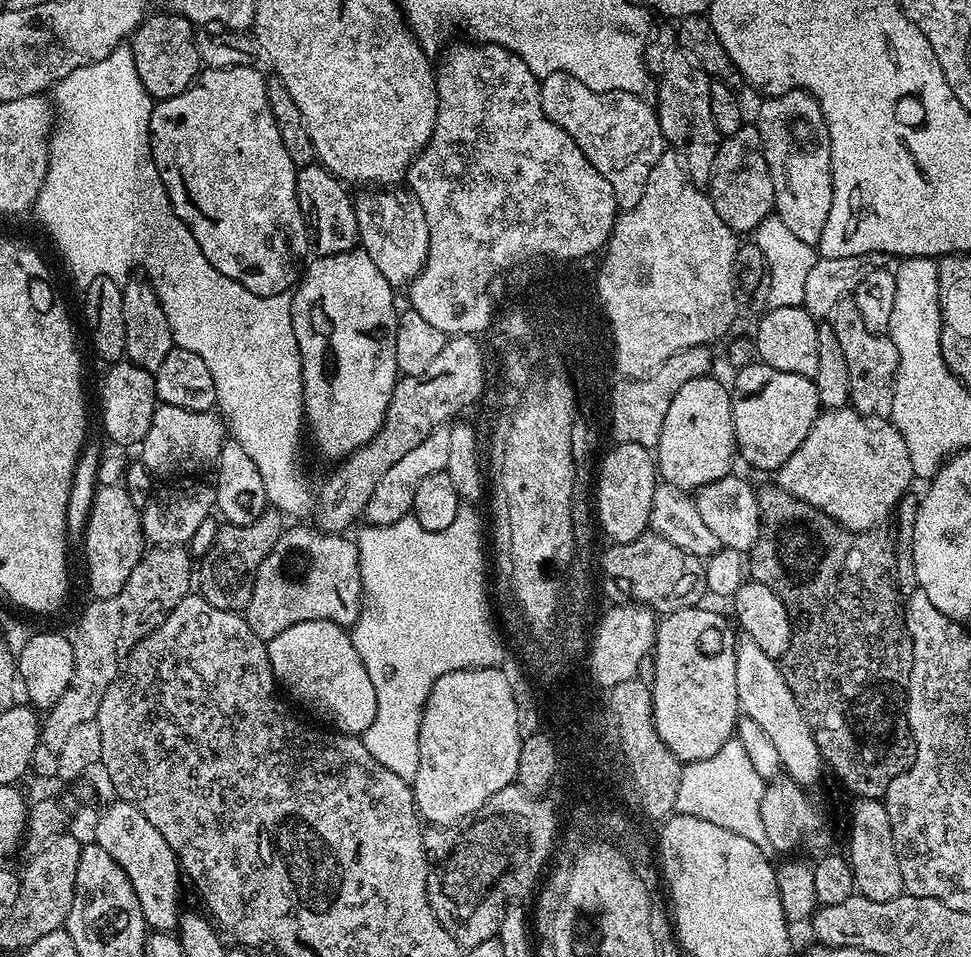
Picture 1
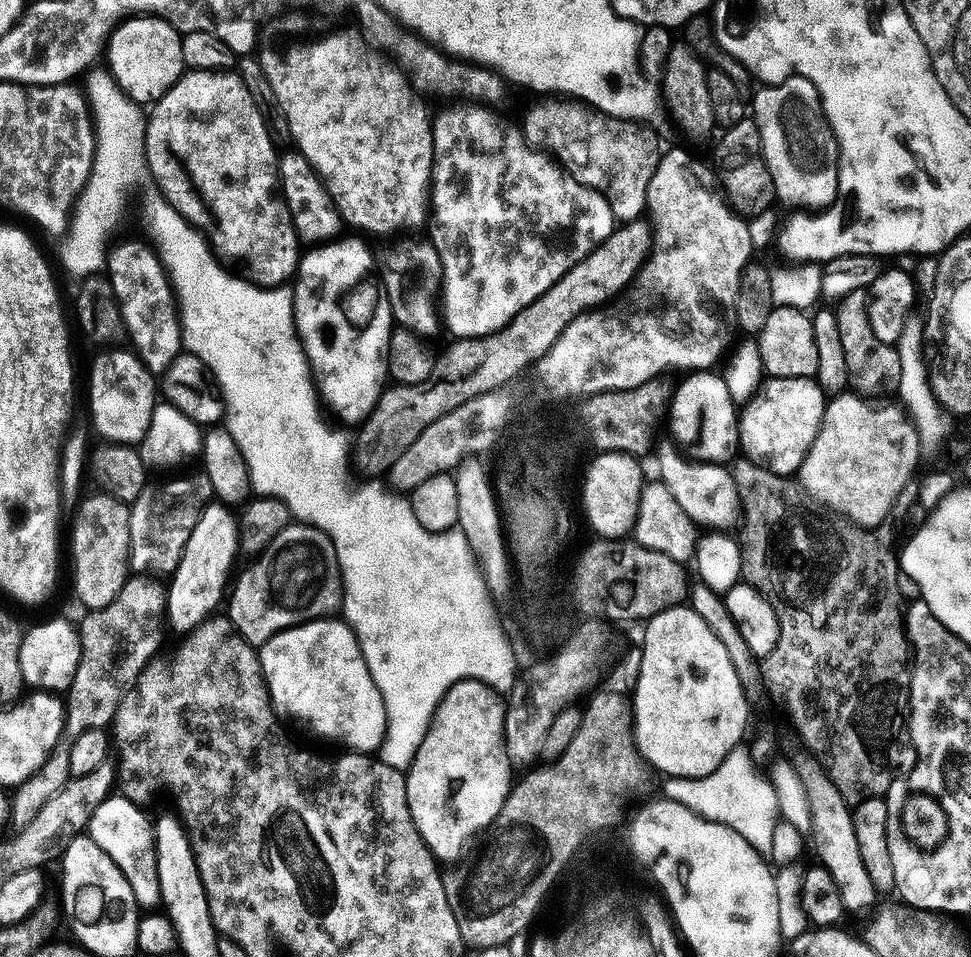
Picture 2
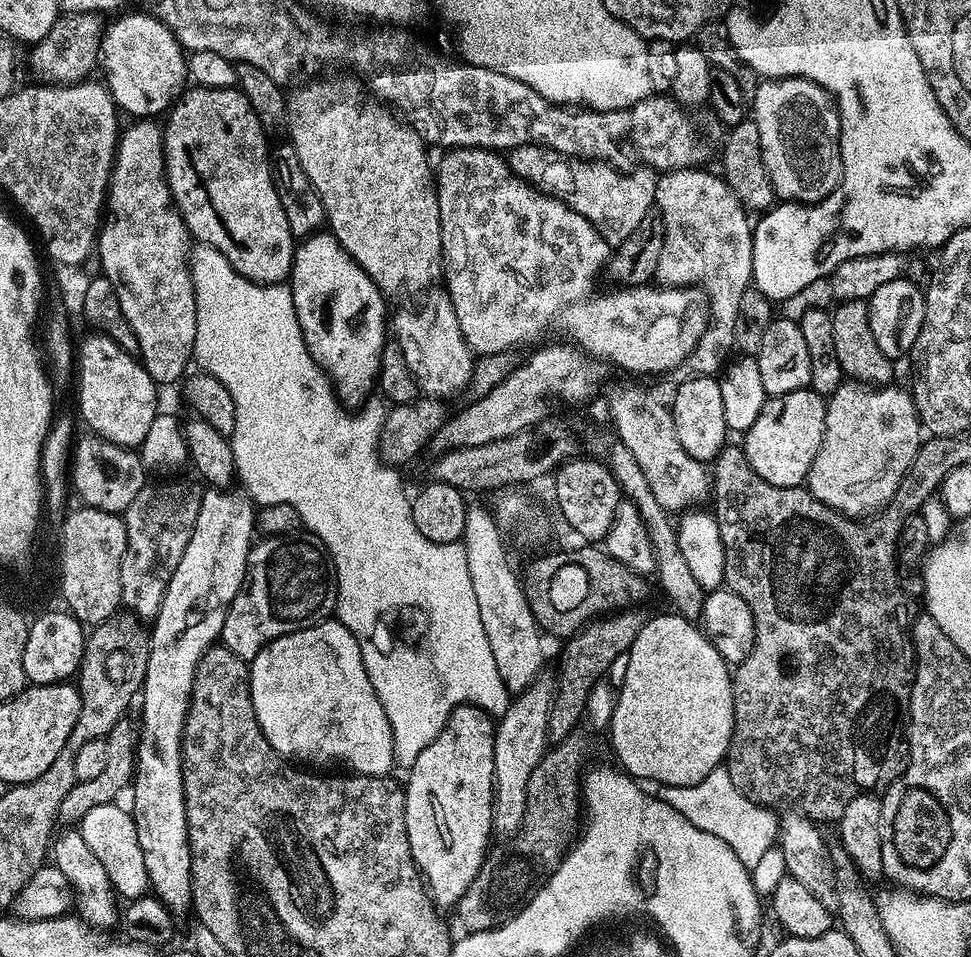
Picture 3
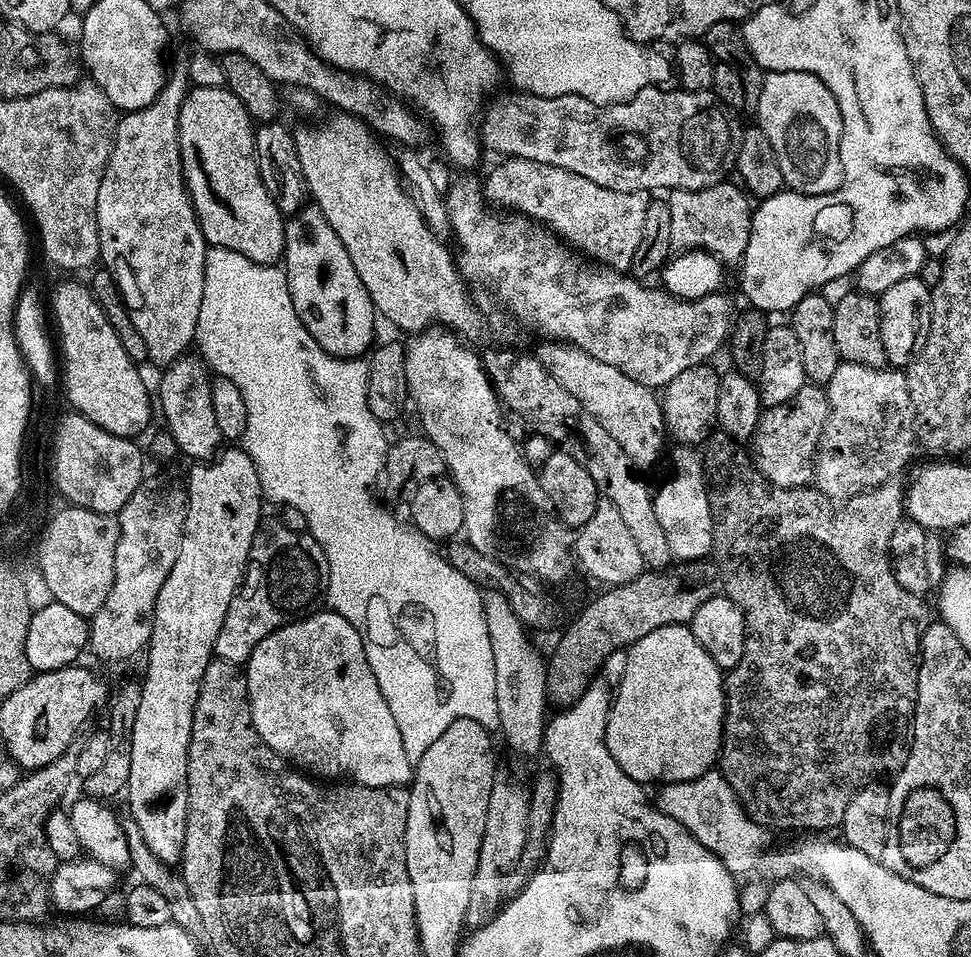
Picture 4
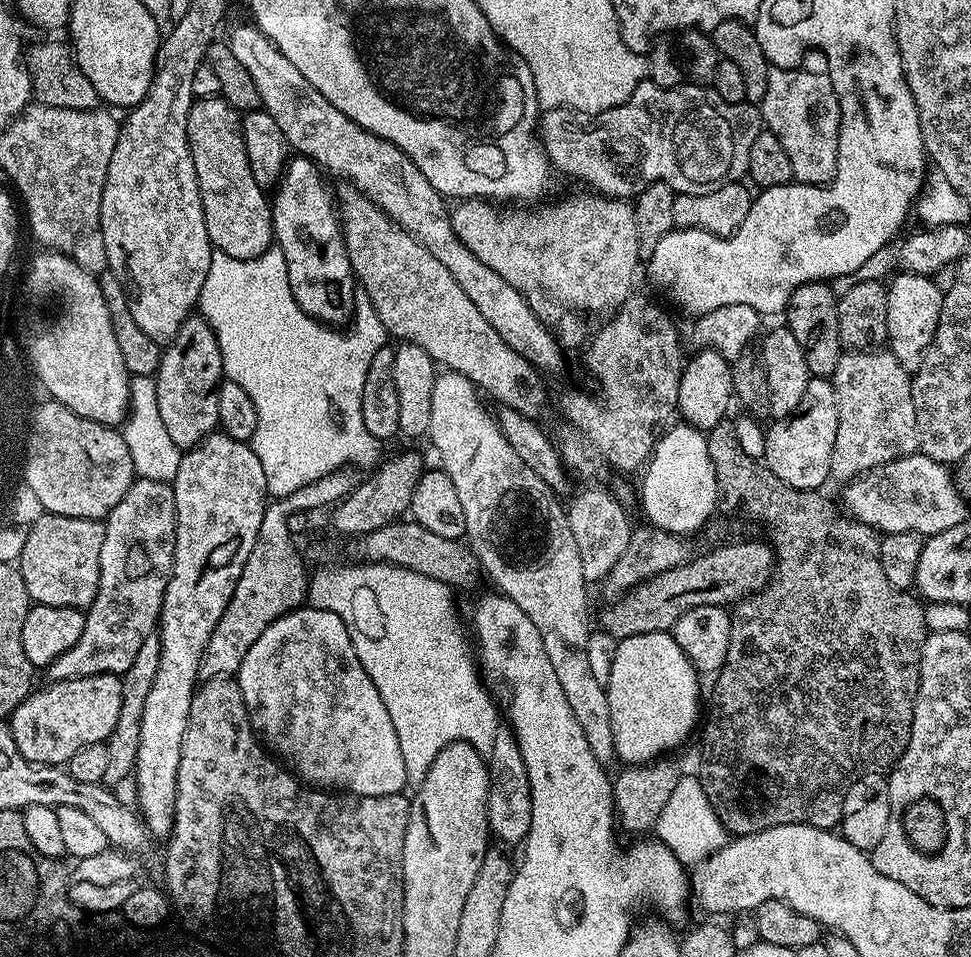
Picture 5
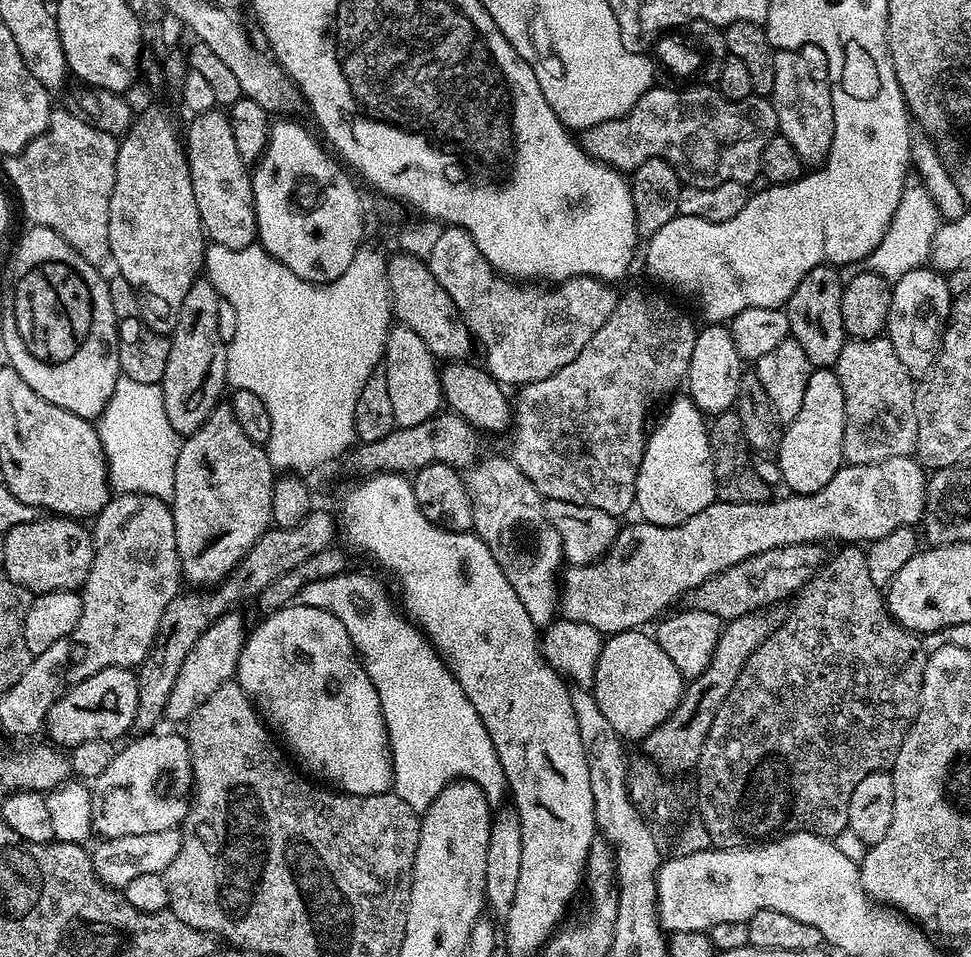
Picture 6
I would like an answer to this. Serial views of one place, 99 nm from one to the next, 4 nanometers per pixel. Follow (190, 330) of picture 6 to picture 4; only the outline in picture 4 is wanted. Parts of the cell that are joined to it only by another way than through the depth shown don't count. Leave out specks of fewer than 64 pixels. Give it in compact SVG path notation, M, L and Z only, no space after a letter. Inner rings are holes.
M185 354L173 364L163 369L164 377L160 380L160 400L158 396L158 408L164 411L166 431L171 434L176 443L179 455L189 456L192 462L207 462L217 455L222 448L222 437L218 421L214 418L214 406L210 402L210 386L212 376L210 369L203 359L196 354Z

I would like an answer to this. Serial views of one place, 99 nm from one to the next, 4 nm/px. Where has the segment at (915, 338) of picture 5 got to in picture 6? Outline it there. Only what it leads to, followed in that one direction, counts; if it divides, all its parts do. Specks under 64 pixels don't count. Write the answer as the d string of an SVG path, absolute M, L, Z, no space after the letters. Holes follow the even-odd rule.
M921 266L902 274L892 284L892 301L888 315L886 335L898 354L898 362L906 366L913 378L923 378L934 366L944 338L944 325L952 313L954 297L948 289L948 281L941 273L928 266Z

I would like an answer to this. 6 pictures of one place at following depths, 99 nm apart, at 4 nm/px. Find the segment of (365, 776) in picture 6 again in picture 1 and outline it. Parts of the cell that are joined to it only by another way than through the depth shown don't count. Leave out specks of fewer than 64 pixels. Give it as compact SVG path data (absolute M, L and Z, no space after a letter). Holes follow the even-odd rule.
M328 620L302 622L282 630L282 634L267 641L268 657L277 681L304 700L317 704L339 731L363 734L376 717L374 682L366 674L362 658L352 645L352 637L341 625Z

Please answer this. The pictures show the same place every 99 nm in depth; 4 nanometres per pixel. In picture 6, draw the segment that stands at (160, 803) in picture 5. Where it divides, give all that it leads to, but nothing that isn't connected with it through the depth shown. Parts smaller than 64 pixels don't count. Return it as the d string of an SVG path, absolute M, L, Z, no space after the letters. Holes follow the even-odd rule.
M221 402L217 404L216 409L210 414L210 418L206 418L206 422L202 422L202 426L198 430L194 430L179 445L180 453L178 454L178 462L174 466L174 478L172 479L172 499L170 507L172 517L174 518L174 534L178 542L178 558L180 559L180 575L185 581L188 580L192 586L215 586L221 580L230 574L230 570L234 570L234 566L238 566L238 562L242 562L245 554L252 549L254 542L258 542L258 538L263 532L267 532L273 527L272 522L272 481L274 479L274 469L268 460L267 451L261 445L250 442L250 438L246 438L246 433L242 431L242 426L238 426L238 418L231 403Z

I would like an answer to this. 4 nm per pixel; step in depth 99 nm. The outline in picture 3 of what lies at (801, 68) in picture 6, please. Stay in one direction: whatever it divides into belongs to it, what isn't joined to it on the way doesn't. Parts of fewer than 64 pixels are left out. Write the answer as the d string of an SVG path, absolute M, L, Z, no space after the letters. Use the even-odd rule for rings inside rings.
M801 76L761 79L750 102L750 116L758 126L764 165L781 201L817 204L839 186L840 111L825 88Z

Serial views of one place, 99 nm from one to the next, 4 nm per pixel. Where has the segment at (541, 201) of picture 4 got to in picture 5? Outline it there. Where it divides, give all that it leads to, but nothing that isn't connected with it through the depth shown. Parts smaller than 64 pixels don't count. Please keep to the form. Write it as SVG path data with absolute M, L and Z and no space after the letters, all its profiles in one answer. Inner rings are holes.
M599 194L588 195L592 196L568 196L565 200L558 201L557 204L550 204L546 208L536 208L533 212L503 212L500 209L503 207L487 200L462 200L455 205L457 208L453 207L450 212L454 234L464 243L466 250L473 252L483 264L490 266L490 270L494 270L502 278L506 278L506 282L510 282L510 286L517 288L528 299L528 304L537 318L555 330L556 339L568 350L571 350L575 344L581 343L580 345L583 345L589 335L587 326L580 321L580 316L576 312L609 311L608 313L611 313L619 308L629 296L633 295L632 279L636 276L636 267L641 267L642 264L640 259L640 228L636 225L635 207L624 198L609 198Z

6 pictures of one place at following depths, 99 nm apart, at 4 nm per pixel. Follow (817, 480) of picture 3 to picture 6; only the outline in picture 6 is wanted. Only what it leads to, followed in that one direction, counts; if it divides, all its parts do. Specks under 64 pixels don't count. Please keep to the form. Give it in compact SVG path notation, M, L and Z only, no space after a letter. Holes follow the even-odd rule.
M887 335L869 340L849 339L834 366L846 402L844 460L850 464L882 462L895 456L912 456L916 450L918 418L914 418L914 378L898 362Z

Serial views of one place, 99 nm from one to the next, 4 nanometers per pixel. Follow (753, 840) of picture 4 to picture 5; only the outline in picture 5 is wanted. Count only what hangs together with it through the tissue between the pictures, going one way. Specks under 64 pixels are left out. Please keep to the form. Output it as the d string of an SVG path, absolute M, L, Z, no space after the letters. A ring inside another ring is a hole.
M695 775L682 778L678 786L667 799L666 806L656 822L655 835L660 843L679 858L685 866L695 865L701 860L707 860L723 848L730 839L730 833L724 829L714 806L710 804L710 798L702 790L699 779Z

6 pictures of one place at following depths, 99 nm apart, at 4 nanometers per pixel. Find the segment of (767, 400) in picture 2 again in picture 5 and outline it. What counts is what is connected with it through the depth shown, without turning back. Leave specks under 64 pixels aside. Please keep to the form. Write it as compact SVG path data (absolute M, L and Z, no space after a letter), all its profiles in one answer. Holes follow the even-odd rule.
M809 379L798 410L771 422L773 424L768 424L765 431L763 463L792 488L823 489L823 484L832 476L832 451L838 434L838 398L831 379Z

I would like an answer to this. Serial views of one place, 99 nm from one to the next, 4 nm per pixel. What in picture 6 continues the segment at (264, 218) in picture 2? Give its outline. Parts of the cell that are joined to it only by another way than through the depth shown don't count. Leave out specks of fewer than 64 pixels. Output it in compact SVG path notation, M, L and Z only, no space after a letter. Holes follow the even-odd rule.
M213 110L192 116L190 122L188 136L186 132L188 169L205 237L218 246L230 246L230 250L242 250L257 243L252 174L238 155L227 115Z

